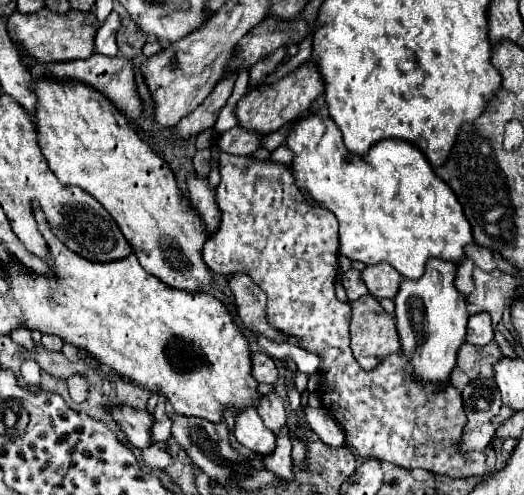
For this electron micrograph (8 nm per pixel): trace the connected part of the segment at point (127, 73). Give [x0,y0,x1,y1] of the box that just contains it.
[29,53,141,121]

